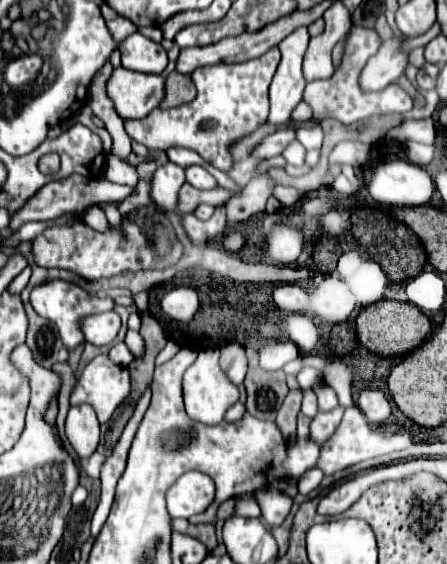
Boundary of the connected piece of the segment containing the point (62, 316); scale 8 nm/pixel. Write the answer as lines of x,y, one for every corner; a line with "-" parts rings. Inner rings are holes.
49,281
41,287
35,287
31,291
31,305
35,309
35,313
43,319
49,319
57,325
59,329
59,335
61,335
61,341
67,349
75,349
77,345
83,345
85,339
79,331
79,319
83,315
87,315
87,311
109,311
113,309
113,301
111,299
99,299
99,297
93,297
89,295
87,291
83,291
81,287
77,287
75,283
67,283
67,281

